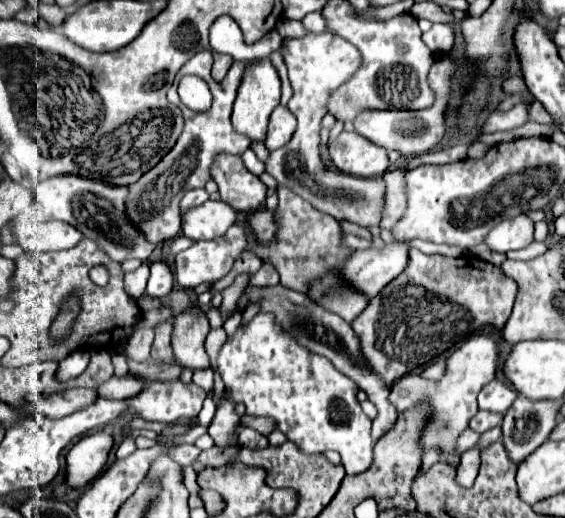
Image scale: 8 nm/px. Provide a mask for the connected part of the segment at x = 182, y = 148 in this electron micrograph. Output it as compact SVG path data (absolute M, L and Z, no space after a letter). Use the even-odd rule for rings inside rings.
M198 52L176 74L174 84L168 90L168 100L182 110L184 130L182 130L176 146L160 160L160 164L156 168L148 170L146 174L142 174L142 178L138 182L128 186L128 202L126 202L128 218L132 218L132 226L136 226L136 230L144 230L144 238L148 238L148 242L152 242L154 246L178 236L182 224L178 222L178 218L174 218L174 212L180 210L180 200L188 190L202 188L210 180L210 164L214 162L214 156L220 152L242 154L244 150L250 148L250 140L246 136L234 132L234 128L230 124L232 104L236 100L240 76L244 76L244 66L248 66L248 62L234 62L232 68L228 70L226 78L222 82L216 82L210 76L212 54L210 52ZM186 74L196 74L208 82L208 88L212 92L212 106L208 112L194 112L180 102L176 88L178 88L180 78Z

